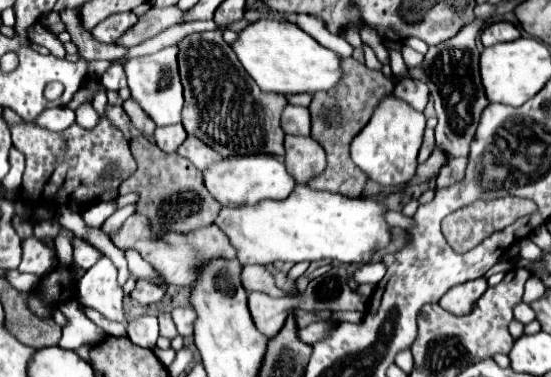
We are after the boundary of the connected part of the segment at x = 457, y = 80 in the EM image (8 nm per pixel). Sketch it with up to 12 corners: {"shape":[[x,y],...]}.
{"shape":[[481,18],[409,70],[427,84],[447,160],[469,156],[489,106],[475,46]]}

